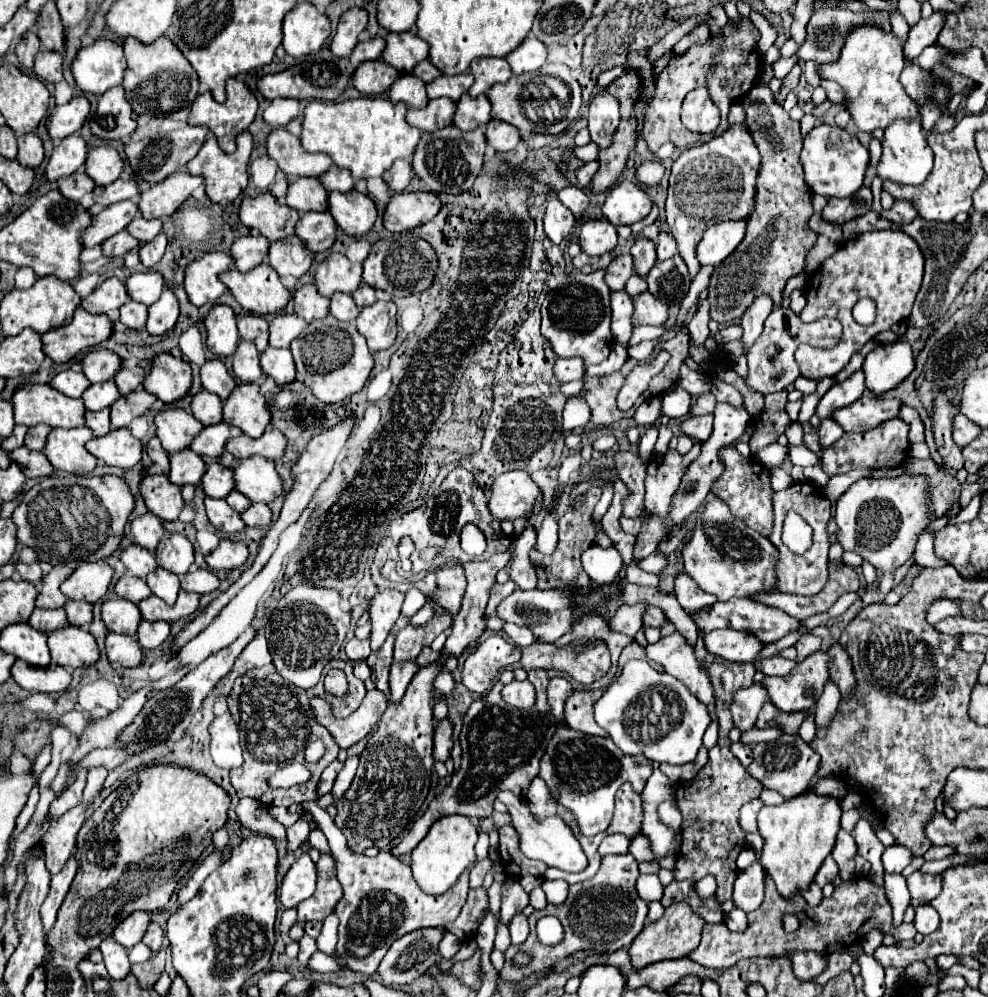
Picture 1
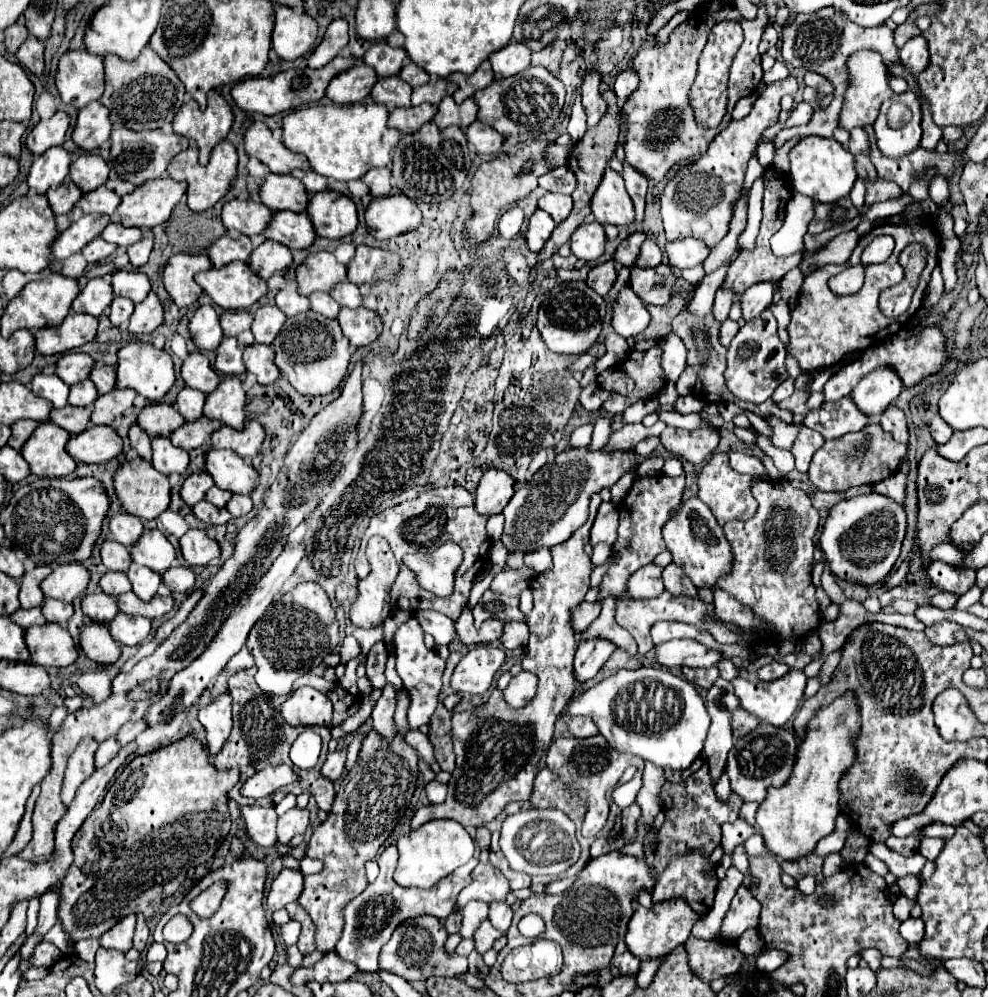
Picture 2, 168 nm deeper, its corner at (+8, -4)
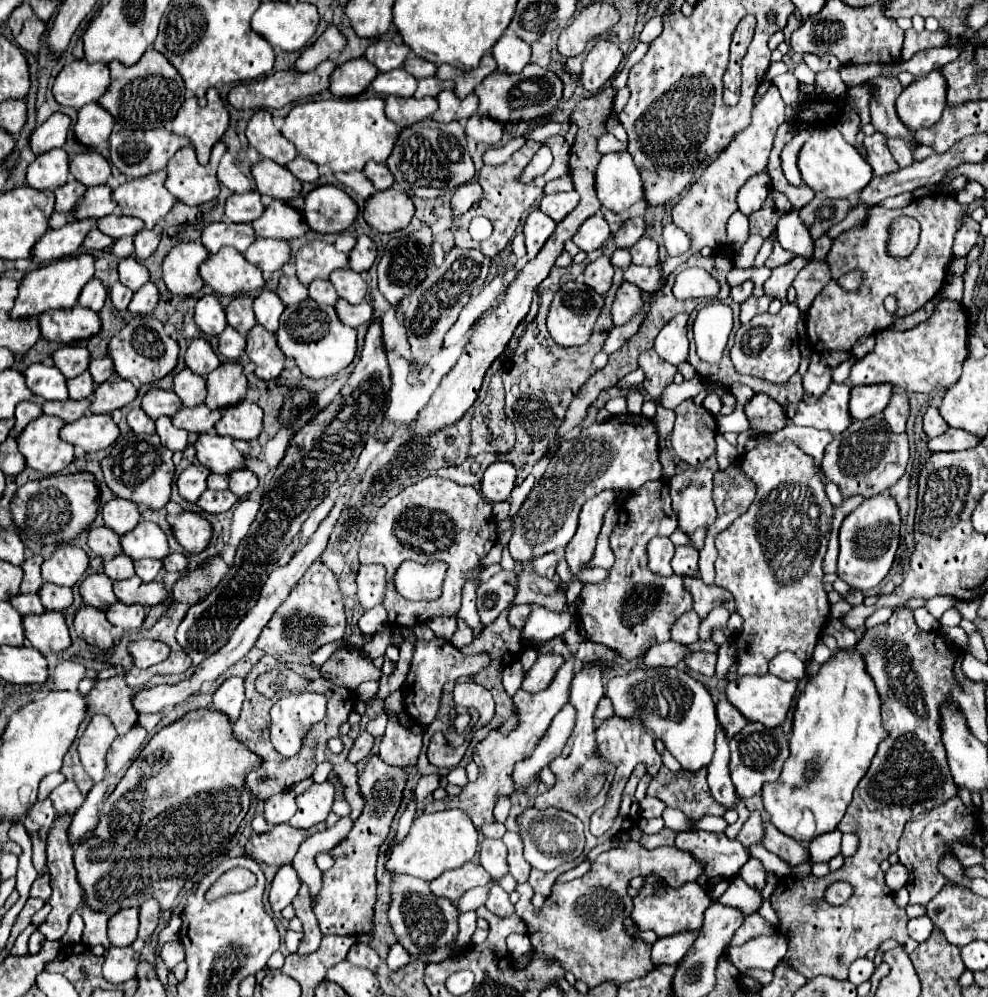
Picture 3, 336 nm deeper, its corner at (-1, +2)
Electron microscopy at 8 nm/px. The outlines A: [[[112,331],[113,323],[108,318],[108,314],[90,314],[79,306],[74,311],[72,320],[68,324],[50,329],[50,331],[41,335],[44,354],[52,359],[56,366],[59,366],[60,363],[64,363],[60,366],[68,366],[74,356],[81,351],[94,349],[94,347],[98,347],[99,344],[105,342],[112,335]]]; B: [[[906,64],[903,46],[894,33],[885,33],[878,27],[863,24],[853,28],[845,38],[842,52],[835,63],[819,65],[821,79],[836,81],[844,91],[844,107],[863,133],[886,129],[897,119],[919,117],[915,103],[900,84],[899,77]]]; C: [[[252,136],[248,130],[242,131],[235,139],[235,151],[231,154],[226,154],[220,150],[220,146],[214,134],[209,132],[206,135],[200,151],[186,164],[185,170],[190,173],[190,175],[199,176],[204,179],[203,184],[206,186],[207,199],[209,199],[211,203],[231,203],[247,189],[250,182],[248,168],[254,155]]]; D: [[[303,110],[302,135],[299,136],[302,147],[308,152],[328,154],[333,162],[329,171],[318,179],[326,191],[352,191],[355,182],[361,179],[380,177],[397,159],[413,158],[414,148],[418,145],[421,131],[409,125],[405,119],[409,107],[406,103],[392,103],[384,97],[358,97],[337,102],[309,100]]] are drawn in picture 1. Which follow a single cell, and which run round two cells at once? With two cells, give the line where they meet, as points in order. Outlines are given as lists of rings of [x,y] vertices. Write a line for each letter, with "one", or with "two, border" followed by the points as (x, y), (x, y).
A: one
B: one
C: one
D: two, border (333, 165), (336, 164), (345, 168), (356, 180)

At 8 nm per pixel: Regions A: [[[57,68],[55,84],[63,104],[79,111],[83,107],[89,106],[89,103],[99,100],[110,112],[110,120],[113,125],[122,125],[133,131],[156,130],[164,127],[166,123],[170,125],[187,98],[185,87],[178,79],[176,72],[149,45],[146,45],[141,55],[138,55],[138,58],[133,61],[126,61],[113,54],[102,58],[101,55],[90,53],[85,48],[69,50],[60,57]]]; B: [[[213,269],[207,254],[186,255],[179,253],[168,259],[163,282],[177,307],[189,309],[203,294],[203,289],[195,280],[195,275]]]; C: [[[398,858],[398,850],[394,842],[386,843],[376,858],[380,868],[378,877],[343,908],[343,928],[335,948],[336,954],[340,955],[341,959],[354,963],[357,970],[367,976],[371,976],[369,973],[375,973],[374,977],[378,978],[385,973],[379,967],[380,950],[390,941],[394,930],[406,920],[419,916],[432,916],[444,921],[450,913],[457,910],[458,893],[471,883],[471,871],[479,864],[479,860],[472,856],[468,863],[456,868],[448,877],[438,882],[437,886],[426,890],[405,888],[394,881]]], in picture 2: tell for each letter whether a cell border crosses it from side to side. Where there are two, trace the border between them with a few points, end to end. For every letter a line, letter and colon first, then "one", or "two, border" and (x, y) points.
A: two, border (103, 58), (105, 85), (99, 100)
B: one
C: one

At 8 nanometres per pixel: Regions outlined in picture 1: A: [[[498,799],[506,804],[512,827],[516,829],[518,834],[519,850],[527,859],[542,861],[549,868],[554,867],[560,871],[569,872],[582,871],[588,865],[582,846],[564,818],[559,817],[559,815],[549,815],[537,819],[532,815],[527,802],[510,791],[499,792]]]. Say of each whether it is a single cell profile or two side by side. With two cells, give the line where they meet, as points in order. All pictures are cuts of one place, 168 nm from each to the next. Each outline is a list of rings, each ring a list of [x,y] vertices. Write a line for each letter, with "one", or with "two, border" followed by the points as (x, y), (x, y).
A: one

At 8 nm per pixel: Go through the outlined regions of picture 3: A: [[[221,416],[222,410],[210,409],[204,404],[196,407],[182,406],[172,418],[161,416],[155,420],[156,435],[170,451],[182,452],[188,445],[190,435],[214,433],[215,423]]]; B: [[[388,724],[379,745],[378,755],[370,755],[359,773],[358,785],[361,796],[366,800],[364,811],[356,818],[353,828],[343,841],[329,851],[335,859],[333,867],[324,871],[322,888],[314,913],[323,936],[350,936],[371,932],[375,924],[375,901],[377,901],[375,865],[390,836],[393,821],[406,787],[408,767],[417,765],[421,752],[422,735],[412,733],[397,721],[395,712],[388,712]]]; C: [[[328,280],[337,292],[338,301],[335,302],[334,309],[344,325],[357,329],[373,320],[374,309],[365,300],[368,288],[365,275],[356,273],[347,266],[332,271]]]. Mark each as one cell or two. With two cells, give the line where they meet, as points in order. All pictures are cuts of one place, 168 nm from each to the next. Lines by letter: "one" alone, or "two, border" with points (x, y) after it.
A: two, border (172, 418), (172, 424), (183, 428), (189, 435)
B: two, border (377, 756), (393, 767), (405, 770)
C: two, border (338, 298), (347, 300), (352, 304), (364, 300)

